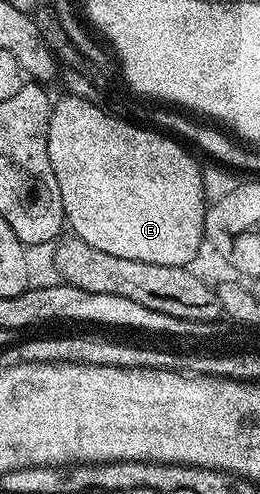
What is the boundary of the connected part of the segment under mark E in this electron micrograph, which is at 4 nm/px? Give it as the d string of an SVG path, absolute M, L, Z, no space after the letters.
M64 94L62 98L56 98L51 109L47 144L49 145L49 161L53 165L53 173L57 173L57 186L61 189L63 218L66 226L75 230L72 231L74 238L93 245L93 249L113 253L113 257L129 257L133 261L149 261L153 265L173 265L174 267L191 265L191 262L199 255L199 246L204 246L205 243L203 226L207 216L209 198L207 199L206 193L203 192L203 171L199 168L198 161L186 151L188 148L162 130L152 129L150 126L128 121L118 115L102 112L97 103L90 103L68 94Z

